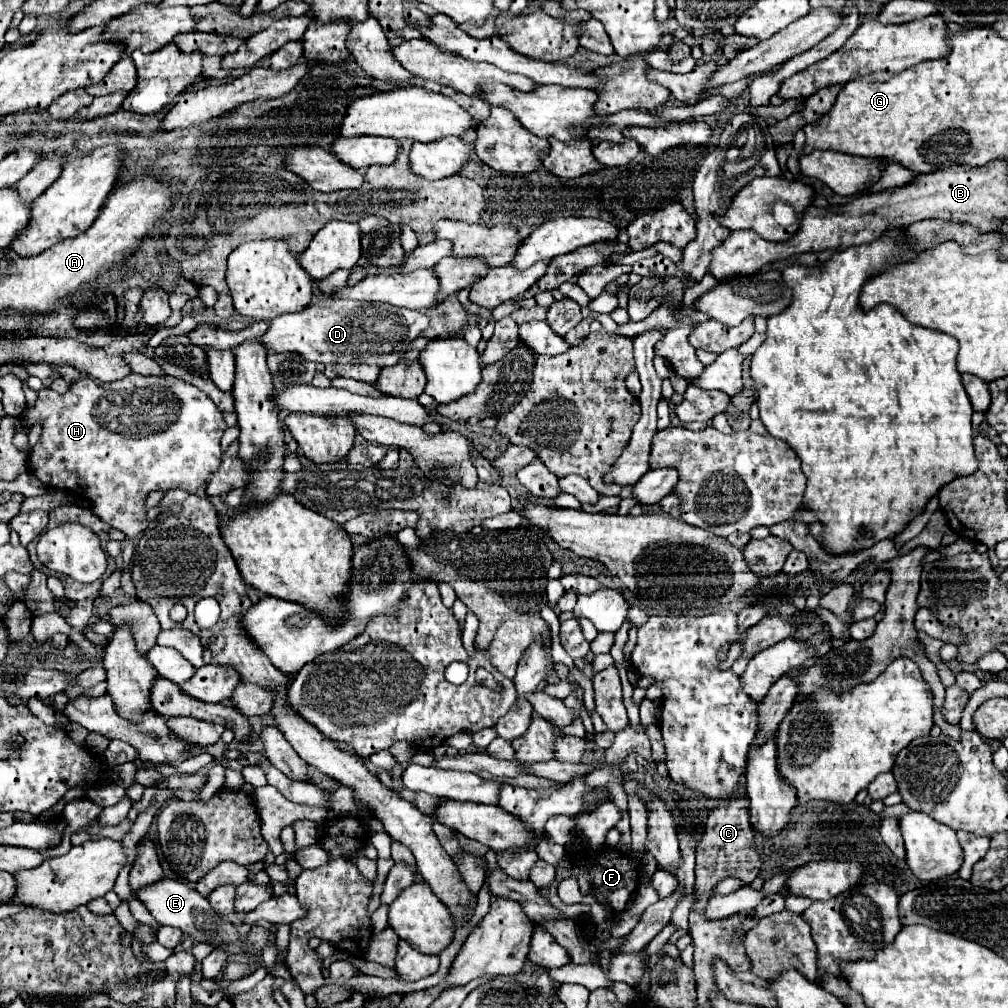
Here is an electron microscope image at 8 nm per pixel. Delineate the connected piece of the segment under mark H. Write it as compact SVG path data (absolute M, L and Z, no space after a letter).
M128 374L116 382L96 382L94 378L80 378L70 384L66 394L50 388L38 392L36 406L24 410L26 424L42 424L42 436L32 448L28 460L30 472L48 488L72 490L92 502L92 512L112 528L122 530L126 536L136 536L148 528L144 498L152 490L182 488L196 494L206 486L212 472L218 470L222 448L220 438L226 422L218 406L196 386L182 382L174 376L142 376Z

